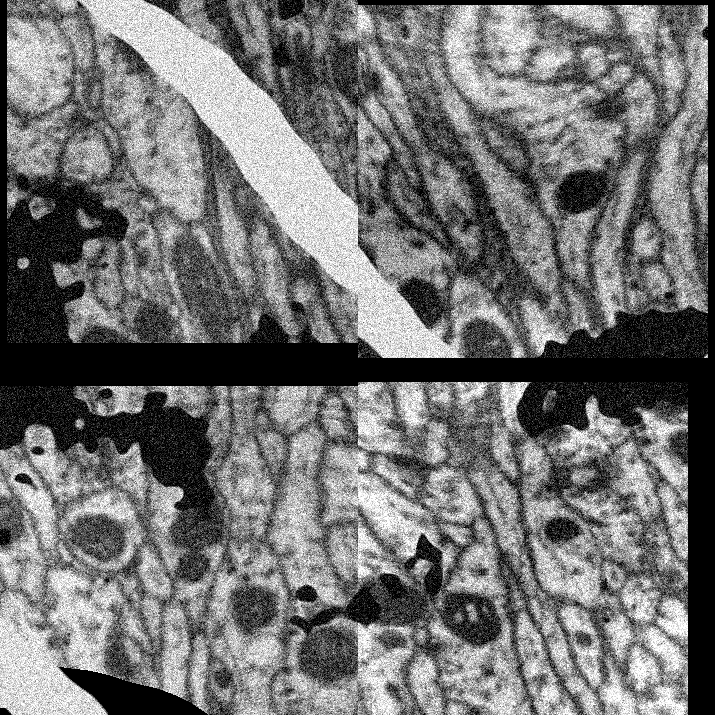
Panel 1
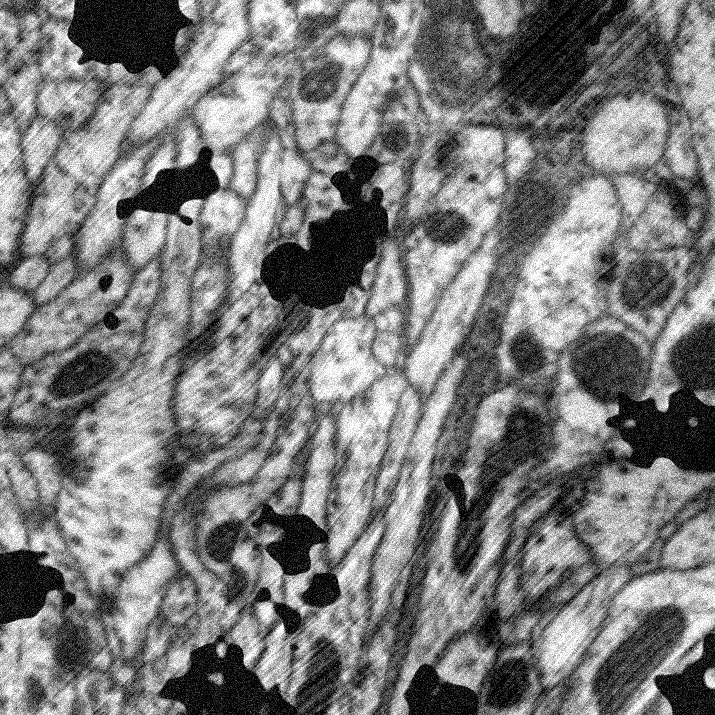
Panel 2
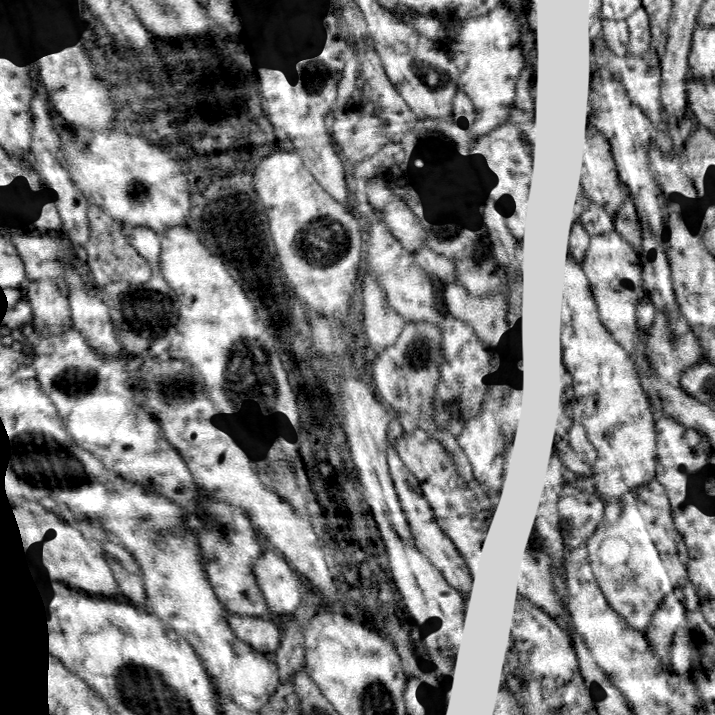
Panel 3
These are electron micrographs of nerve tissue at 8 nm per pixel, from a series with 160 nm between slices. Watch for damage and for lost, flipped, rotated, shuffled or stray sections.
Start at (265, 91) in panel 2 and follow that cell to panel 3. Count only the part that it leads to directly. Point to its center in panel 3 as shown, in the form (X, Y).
(598, 176)

